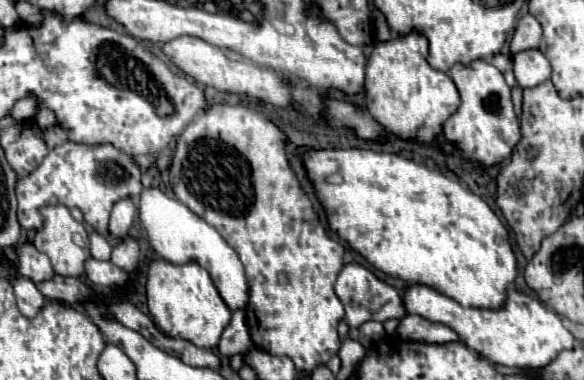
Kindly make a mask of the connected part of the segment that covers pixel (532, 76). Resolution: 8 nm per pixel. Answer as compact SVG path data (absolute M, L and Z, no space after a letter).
M535 48L513 54L513 72L521 88L531 88L543 84L551 76L549 60Z

